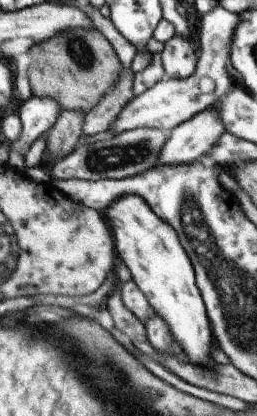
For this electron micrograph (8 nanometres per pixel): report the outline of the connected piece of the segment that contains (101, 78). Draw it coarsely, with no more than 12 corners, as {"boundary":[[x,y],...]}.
{"boundary":[[99,29],[34,45],[34,96],[88,113],[120,81]]}

